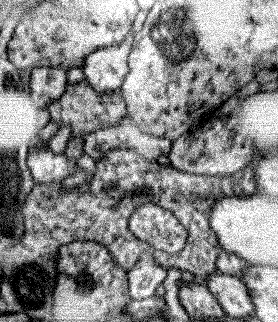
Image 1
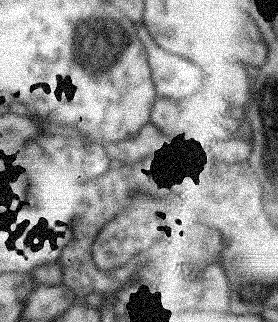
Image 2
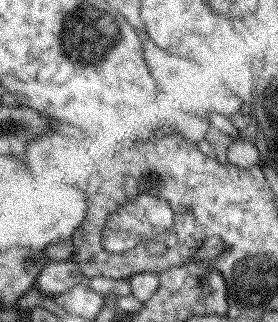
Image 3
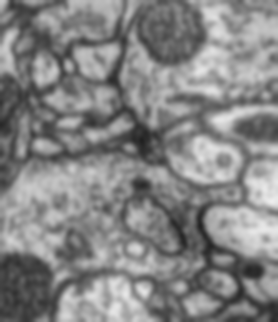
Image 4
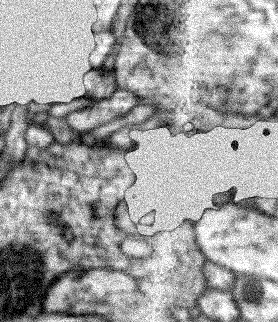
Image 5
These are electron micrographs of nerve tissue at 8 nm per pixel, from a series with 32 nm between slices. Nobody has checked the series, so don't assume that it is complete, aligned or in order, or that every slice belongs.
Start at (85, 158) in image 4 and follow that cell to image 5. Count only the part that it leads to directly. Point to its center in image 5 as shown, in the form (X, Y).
(16, 256)

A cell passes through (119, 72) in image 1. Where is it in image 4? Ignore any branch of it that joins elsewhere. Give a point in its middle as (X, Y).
(98, 62)

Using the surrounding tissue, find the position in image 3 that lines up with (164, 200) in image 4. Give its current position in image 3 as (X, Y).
(126, 191)

